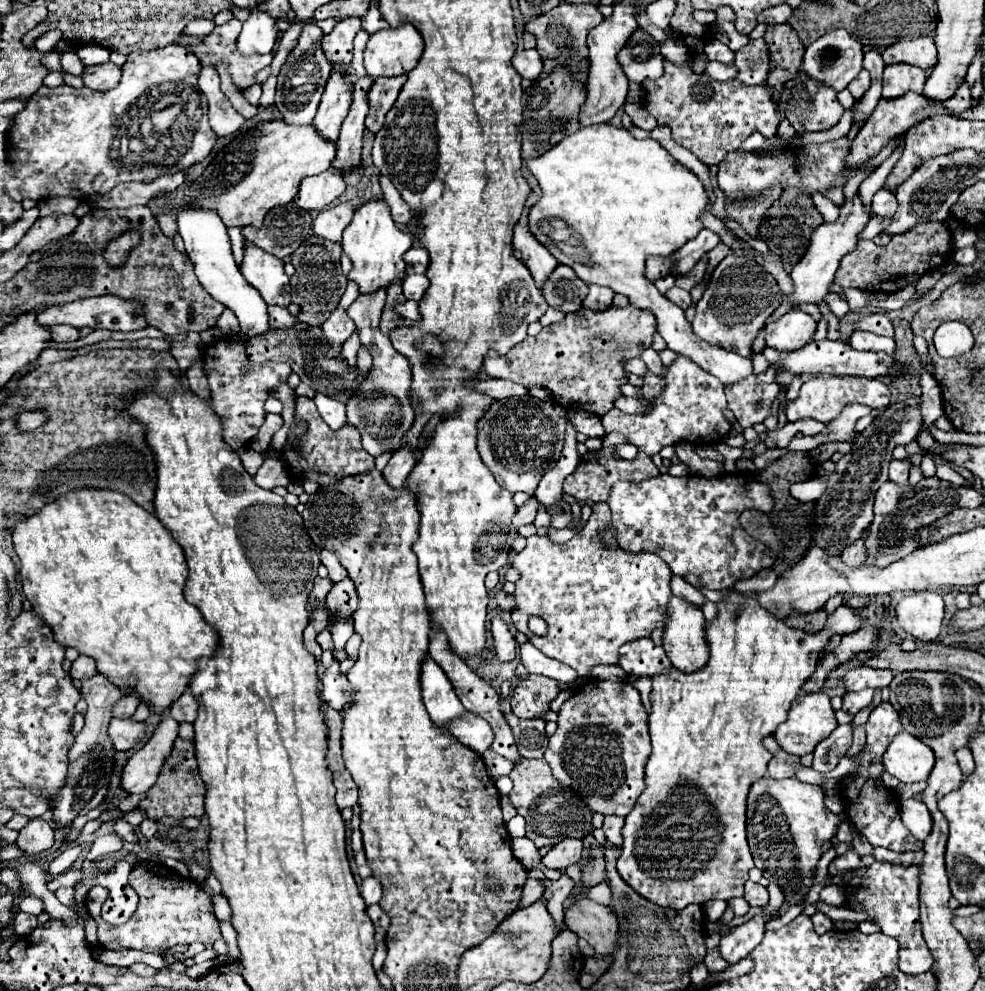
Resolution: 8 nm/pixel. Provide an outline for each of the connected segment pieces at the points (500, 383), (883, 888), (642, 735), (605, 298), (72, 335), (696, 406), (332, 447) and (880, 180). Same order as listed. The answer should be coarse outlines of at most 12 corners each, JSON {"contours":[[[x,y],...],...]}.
{"contours":[[[481,379],[477,391],[493,397],[521,397],[523,385],[505,379]],[[873,863],[845,883],[899,941],[899,969],[919,975],[933,957],[919,925],[919,867]],[[587,679],[545,759],[591,811],[627,817],[651,743],[633,683]],[[589,285],[583,301],[587,309],[611,307],[613,289]],[[69,325],[51,327],[53,341],[77,341],[79,329]],[[679,354],[643,415],[611,409],[605,431],[647,455],[729,435],[718,378]],[[297,397],[307,435],[283,449],[295,481],[319,485],[375,467],[359,431],[329,429],[309,397]],[[904,139],[859,186],[866,209],[874,194],[884,186],[887,176],[900,159]]]}

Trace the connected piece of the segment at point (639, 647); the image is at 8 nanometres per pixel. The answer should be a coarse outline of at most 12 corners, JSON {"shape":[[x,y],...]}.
{"shape":[[651,639],[619,649],[627,675],[651,677],[671,669],[665,651]]}

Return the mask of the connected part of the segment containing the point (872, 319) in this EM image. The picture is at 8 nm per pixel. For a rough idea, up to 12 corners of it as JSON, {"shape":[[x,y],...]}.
{"shape":[[881,313],[865,315],[855,329],[895,337],[891,321]]}

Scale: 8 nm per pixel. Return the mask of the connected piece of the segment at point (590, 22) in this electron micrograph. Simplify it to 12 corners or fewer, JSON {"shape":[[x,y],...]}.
{"shape":[[561,3],[527,23],[545,79],[571,69],[587,85],[593,3]]}

